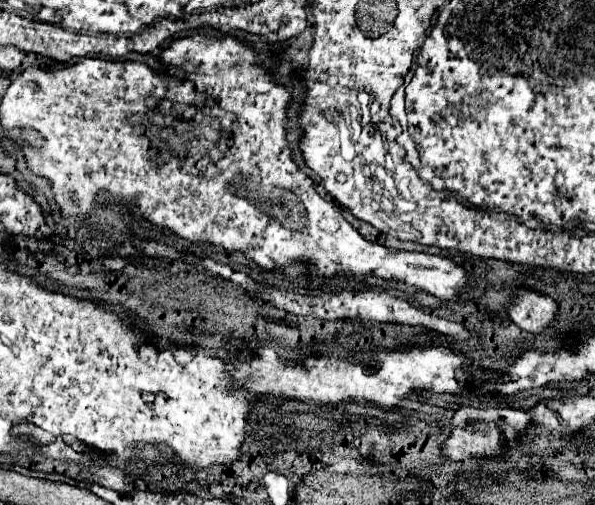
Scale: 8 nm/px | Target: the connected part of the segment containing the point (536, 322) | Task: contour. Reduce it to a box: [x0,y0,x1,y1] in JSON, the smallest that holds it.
[508,289,558,333]

